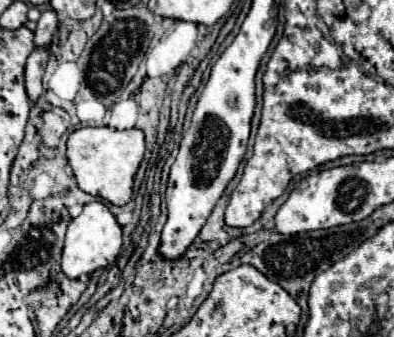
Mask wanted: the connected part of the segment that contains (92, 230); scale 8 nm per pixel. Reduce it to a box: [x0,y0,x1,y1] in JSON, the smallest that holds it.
[61,202,121,278]

